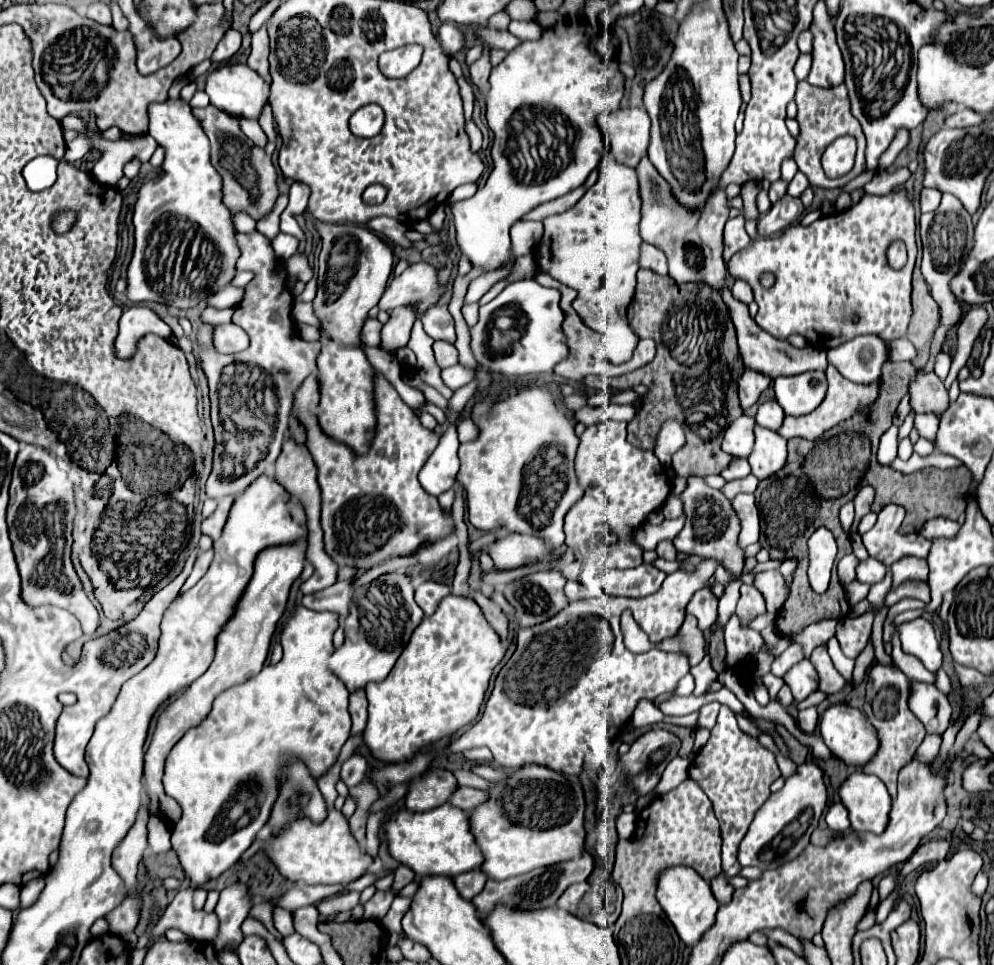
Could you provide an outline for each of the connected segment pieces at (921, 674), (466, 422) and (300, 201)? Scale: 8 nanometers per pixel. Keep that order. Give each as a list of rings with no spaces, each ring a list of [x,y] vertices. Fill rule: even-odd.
[[[898,631],[892,639],[892,661],[898,665],[898,669],[906,675],[906,677],[912,677],[912,679],[918,679],[918,681],[924,681],[924,683],[934,683],[934,673],[926,671],[918,659],[914,659],[912,655],[906,655],[900,647],[898,647]]]
[[[470,418],[460,419],[456,426],[459,442],[468,442],[476,439],[478,428]]]
[[[292,183],[290,187],[290,203],[288,203],[288,213],[292,215],[300,215],[304,213],[306,205],[308,205],[308,197],[310,197],[310,187],[304,183]]]

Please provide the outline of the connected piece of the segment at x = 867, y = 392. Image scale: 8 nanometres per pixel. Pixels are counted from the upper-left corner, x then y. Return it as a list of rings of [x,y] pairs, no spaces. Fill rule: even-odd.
[[[828,365],[826,369],[826,377],[828,377],[828,393],[826,393],[826,399],[820,403],[818,409],[814,409],[812,413],[808,415],[802,415],[802,417],[786,417],[784,419],[784,425],[780,427],[780,435],[790,439],[790,437],[804,437],[804,439],[818,439],[824,431],[832,429],[834,425],[838,425],[840,421],[846,421],[846,419],[852,419],[854,415],[870,415],[872,413],[872,407],[880,395],[880,381],[876,383],[868,383],[868,385],[860,385],[860,383],[852,383],[850,379],[844,379],[840,375],[840,371],[832,365]]]

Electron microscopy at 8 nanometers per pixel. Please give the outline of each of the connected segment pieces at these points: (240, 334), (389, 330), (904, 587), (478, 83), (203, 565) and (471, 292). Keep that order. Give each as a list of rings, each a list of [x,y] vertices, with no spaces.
[[[214,325],[212,345],[218,353],[240,353],[248,347],[248,335],[238,325]]]
[[[397,307],[390,313],[389,320],[380,333],[380,349],[394,353],[396,349],[407,345],[416,312],[413,307]]]
[[[918,579],[904,581],[894,593],[886,595],[884,605],[894,605],[902,597],[914,597],[914,599],[920,599],[924,603],[930,603],[930,585],[928,585],[928,581],[918,581]]]
[[[484,47],[482,57],[470,65],[470,81],[474,87],[478,87],[478,91],[482,91],[482,95],[488,93],[488,77],[490,77],[490,61],[488,61],[488,47]]]
[[[213,547],[208,551],[197,556],[193,570],[180,590],[180,595],[191,589],[207,572],[214,557]]]
[[[504,267],[504,269],[492,271],[492,273],[484,273],[484,275],[480,275],[478,279],[474,279],[474,281],[468,285],[468,293],[466,293],[466,297],[464,297],[464,305],[476,303],[496,281],[500,281],[500,279],[506,277],[508,273],[510,273],[510,267]]]

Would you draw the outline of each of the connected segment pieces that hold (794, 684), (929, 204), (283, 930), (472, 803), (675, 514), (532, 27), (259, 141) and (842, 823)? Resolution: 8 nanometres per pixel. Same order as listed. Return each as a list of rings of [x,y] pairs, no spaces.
[[[804,659],[784,675],[784,681],[790,685],[794,699],[804,701],[818,689],[818,671],[810,663],[810,659]]]
[[[922,189],[922,197],[920,197],[920,209],[922,213],[930,213],[940,205],[942,193],[938,189]]]
[[[278,907],[278,909],[274,911],[274,925],[276,925],[276,929],[280,931],[282,937],[288,937],[288,935],[296,933],[296,929],[294,929],[294,919],[292,919],[292,913],[290,913],[288,909]]]
[[[460,787],[458,791],[454,791],[454,795],[450,797],[450,805],[466,811],[466,813],[472,813],[474,807],[478,807],[478,803],[486,803],[486,791],[480,791],[480,789],[472,789],[472,787]]]
[[[673,496],[662,508],[665,519],[676,519],[683,513],[683,504],[680,498]]]
[[[512,21],[508,31],[520,41],[526,41],[526,39],[538,39],[538,35],[542,33],[542,27],[536,21]]]
[[[240,119],[240,127],[242,127],[242,131],[246,133],[246,137],[254,141],[254,145],[258,145],[258,147],[262,147],[262,149],[266,147],[268,137],[266,137],[266,133],[262,131],[262,127],[260,127],[260,123],[258,123],[258,121]]]
[[[838,801],[834,803],[830,809],[828,809],[828,815],[826,815],[826,823],[830,829],[834,831],[844,831],[850,827],[850,817],[848,817],[848,809]]]

